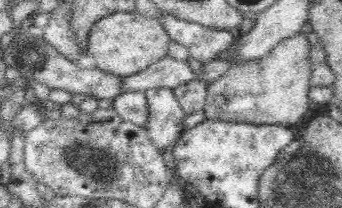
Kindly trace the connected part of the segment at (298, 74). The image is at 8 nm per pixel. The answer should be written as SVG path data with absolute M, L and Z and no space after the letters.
M305 33L294 34L279 42L263 58L231 64L222 76L206 86L206 118L253 125L279 124L289 127L297 124L312 106L308 100L313 67L309 63L309 48L311 45Z

